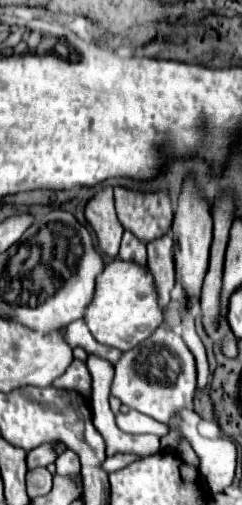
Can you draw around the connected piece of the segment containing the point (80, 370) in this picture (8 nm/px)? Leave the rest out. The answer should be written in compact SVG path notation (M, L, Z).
M74 360L70 364L70 368L58 380L54 380L52 386L60 388L60 390L72 390L90 402L92 380L90 380L90 372L82 360Z

